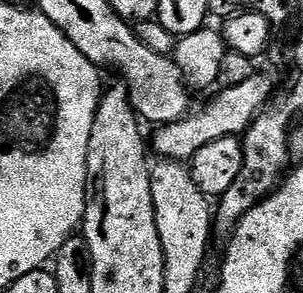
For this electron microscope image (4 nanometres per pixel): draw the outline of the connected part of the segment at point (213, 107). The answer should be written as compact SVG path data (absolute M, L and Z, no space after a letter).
M257 74L246 78L246 82L238 82L237 84L227 85L205 108L193 111L191 114L184 116L178 122L166 124L155 129L156 132L156 148L154 144L154 152L157 157L166 160L179 160L181 162L191 161L194 154L198 154L198 150L202 150L202 146L210 146L210 142L218 142L218 138L226 138L227 136L243 137L248 128L256 121L257 116L268 107L273 99L272 80L263 74Z

